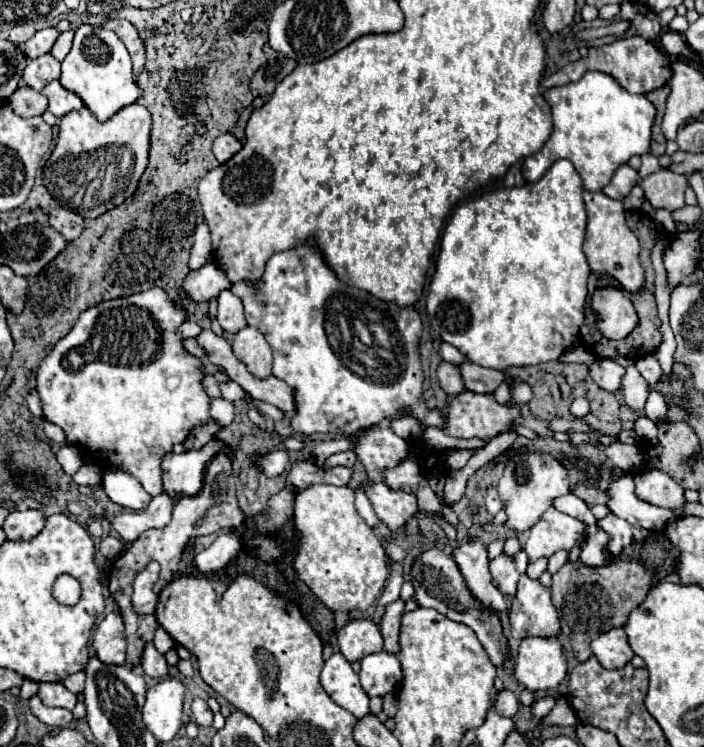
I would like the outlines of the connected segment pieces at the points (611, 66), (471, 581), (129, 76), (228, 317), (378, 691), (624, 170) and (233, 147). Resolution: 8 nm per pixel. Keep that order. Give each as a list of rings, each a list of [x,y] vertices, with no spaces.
[[[632,35],[632,37],[626,37],[626,39],[618,39],[614,43],[602,45],[602,47],[592,47],[588,51],[588,57],[562,67],[554,75],[542,79],[540,85],[544,89],[566,85],[581,79],[587,71],[602,71],[602,73],[612,75],[630,93],[650,93],[654,89],[664,87],[672,77],[670,59],[656,45],[652,45],[648,39],[644,39],[642,35]]]
[[[470,537],[466,543],[454,549],[454,561],[460,567],[466,585],[470,587],[472,595],[492,607],[494,611],[502,613],[508,605],[502,597],[502,593],[492,585],[492,575],[490,575],[490,561],[488,561],[488,551],[482,539]]]
[[[80,25],[76,29],[72,51],[62,61],[60,83],[64,89],[74,91],[102,123],[116,115],[120,109],[136,103],[142,95],[142,87],[136,83],[132,73],[130,53],[126,51],[120,37],[110,29],[92,25]]]
[[[226,289],[218,295],[218,313],[216,313],[216,317],[222,325],[222,329],[228,331],[228,333],[236,333],[246,325],[244,305],[230,289]]]
[[[386,651],[366,655],[362,659],[360,683],[370,697],[374,695],[384,697],[386,693],[396,691],[402,683],[402,669],[398,659]]]
[[[622,165],[622,167],[618,167],[618,171],[616,171],[614,177],[612,177],[612,181],[610,181],[602,191],[604,191],[610,199],[622,201],[622,199],[632,191],[632,187],[638,185],[638,181],[640,181],[638,173],[636,173],[630,165]]]
[[[230,133],[220,135],[220,137],[214,141],[214,147],[212,147],[212,151],[214,151],[214,155],[216,155],[216,159],[218,159],[220,163],[226,163],[226,161],[228,161],[230,157],[234,157],[240,149],[242,149],[242,143],[240,143],[234,135],[230,135]]]

